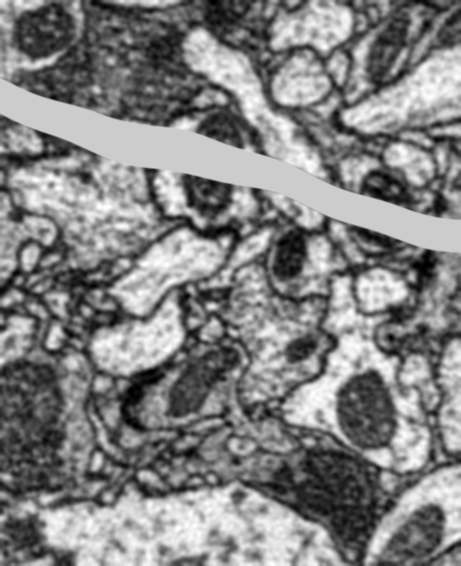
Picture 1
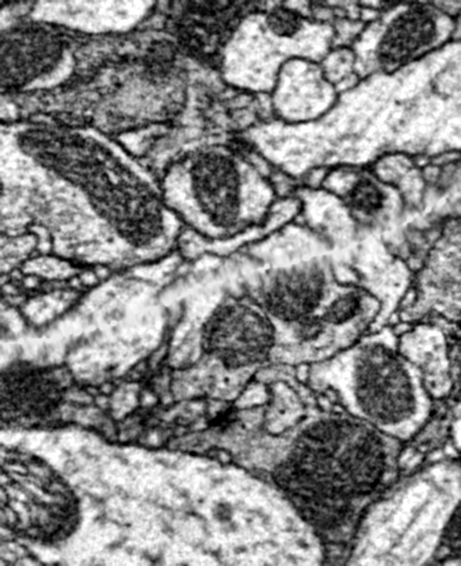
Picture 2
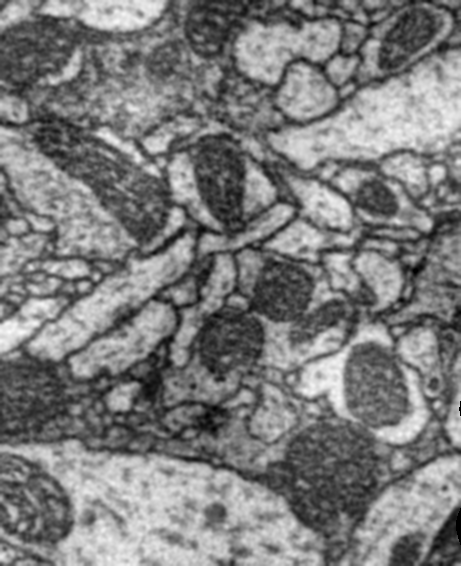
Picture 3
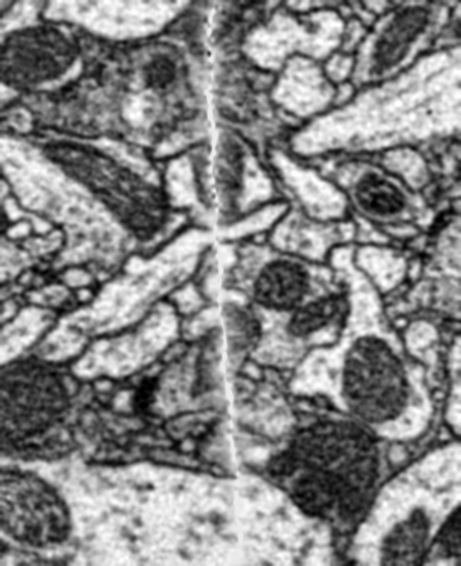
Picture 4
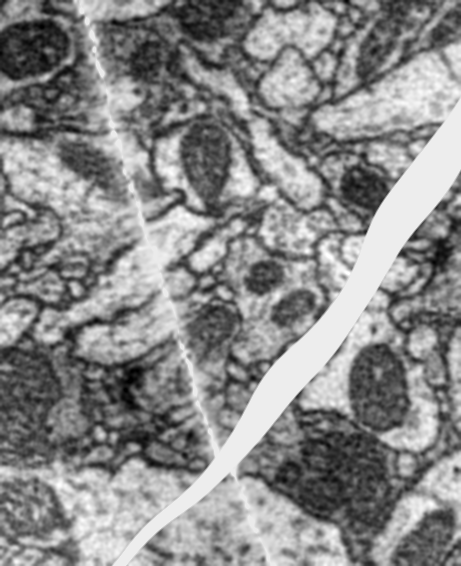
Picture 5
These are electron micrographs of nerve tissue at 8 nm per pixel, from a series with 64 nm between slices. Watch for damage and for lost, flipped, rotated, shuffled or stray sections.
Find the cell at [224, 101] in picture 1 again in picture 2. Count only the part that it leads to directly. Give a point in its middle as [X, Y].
[137, 141]

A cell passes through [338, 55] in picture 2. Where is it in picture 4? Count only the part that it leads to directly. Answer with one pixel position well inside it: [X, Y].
[338, 68]

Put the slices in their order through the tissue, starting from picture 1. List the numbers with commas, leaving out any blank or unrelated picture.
1, 5, 4, 3, 2

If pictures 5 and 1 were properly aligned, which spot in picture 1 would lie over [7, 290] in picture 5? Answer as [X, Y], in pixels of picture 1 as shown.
[15, 302]

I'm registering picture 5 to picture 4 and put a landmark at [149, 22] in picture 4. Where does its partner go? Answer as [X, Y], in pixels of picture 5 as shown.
[138, 2]

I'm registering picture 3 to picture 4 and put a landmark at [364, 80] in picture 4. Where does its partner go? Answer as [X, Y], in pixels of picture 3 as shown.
[364, 87]

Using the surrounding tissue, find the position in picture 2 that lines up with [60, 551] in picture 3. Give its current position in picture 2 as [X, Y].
[67, 549]

